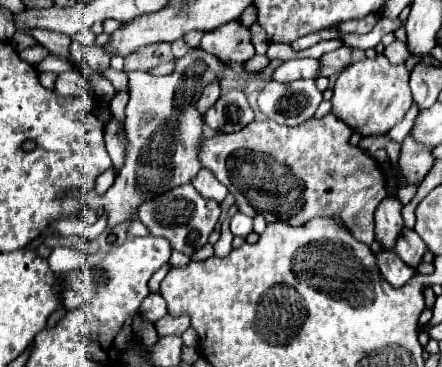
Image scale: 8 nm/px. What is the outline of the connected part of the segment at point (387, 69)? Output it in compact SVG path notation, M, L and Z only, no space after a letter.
M383 53L375 59L363 59L351 63L335 81L333 89L333 113L343 119L353 131L363 137L385 135L393 125L397 125L411 107L411 91L407 87L409 71L401 65L391 65Z

